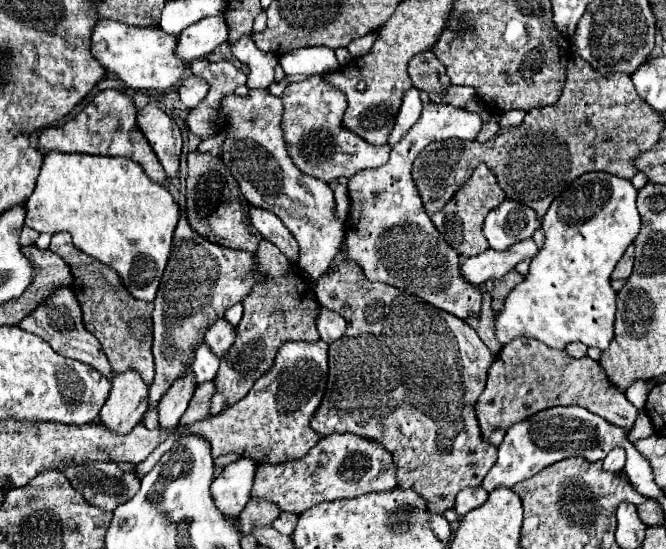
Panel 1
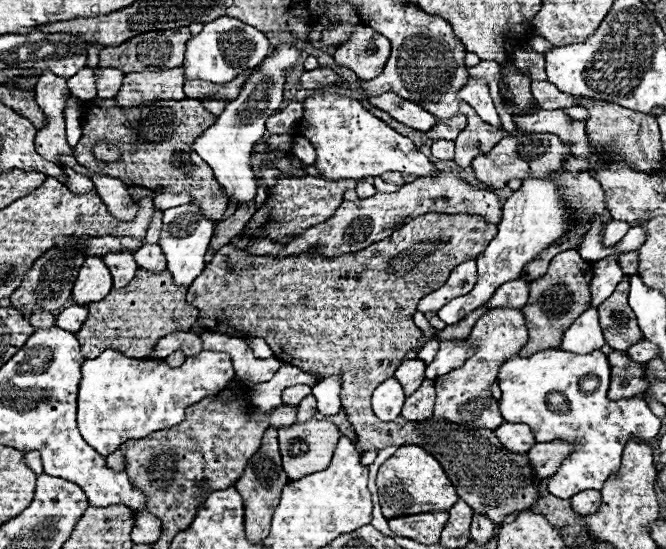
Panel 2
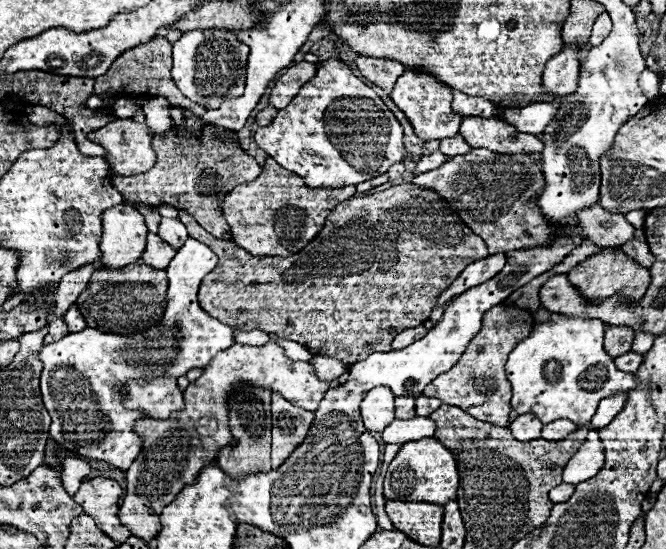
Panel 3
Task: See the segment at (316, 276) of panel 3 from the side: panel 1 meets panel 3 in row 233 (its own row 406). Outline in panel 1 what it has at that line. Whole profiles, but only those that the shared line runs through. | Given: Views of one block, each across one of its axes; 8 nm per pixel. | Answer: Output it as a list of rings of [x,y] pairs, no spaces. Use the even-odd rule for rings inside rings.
[[[340,262],[340,266],[336,266],[336,270],[328,270],[316,282],[316,296],[318,296],[320,304],[336,310],[344,318],[356,318],[356,322],[348,322],[346,334],[340,340],[330,344],[330,350],[328,350],[330,376],[328,376],[328,384],[326,384],[326,394],[324,394],[324,398],[320,402],[320,410],[316,410],[316,414],[312,418],[312,428],[316,432],[320,432],[322,436],[330,436],[332,432],[352,432],[352,434],[358,434],[358,436],[364,436],[364,438],[380,440],[394,454],[394,464],[398,466],[398,486],[400,488],[414,488],[416,492],[420,492],[426,498],[428,508],[432,508],[434,514],[442,514],[444,510],[452,508],[456,494],[466,486],[480,486],[484,476],[488,474],[488,468],[492,468],[492,464],[496,462],[496,448],[482,440],[480,428],[476,424],[476,414],[474,414],[474,402],[480,396],[480,392],[484,390],[486,372],[488,372],[488,368],[490,368],[490,364],[494,360],[492,352],[476,336],[476,332],[472,328],[468,328],[468,324],[464,320],[460,320],[458,316],[448,314],[448,312],[444,312],[440,308],[434,308],[432,304],[420,300],[418,296],[400,292],[398,288],[392,288],[388,284],[372,284],[372,282],[368,282],[364,278],[364,272],[360,272],[360,268],[356,268],[356,264]],[[204,382],[204,384],[198,384],[196,386],[196,392],[188,404],[188,410],[184,412],[184,416],[180,419],[180,426],[190,424],[190,422],[196,422],[196,420],[202,420],[202,418],[208,418],[208,400],[214,392],[214,384],[212,382]]]

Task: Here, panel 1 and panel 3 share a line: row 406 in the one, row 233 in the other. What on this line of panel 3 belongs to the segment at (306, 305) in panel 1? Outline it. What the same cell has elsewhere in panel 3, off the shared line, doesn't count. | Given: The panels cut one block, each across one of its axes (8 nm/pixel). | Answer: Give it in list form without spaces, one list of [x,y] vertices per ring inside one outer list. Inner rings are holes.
[[[184,110],[184,118],[184,126],[172,126],[166,134],[154,136],[152,148],[158,156],[154,168],[136,176],[114,174],[112,184],[128,202],[148,206],[170,204],[178,210],[186,210],[188,214],[192,214],[196,222],[212,236],[226,238],[228,224],[222,218],[224,196],[234,186],[254,180],[262,172],[262,168],[238,144],[220,140],[216,126],[202,122],[202,118],[198,118],[190,110]]]

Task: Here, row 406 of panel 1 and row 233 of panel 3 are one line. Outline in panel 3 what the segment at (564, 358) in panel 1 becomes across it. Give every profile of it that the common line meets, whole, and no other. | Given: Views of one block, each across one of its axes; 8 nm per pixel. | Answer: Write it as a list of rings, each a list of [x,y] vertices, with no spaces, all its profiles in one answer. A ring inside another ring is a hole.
[[[472,148],[468,154],[450,158],[440,168],[416,176],[412,184],[436,190],[474,234],[484,238],[490,254],[546,246],[552,238],[552,228],[536,206],[536,198],[544,190],[544,174],[528,154],[496,154]],[[592,206],[578,214],[582,236],[598,246],[616,248],[634,240],[634,226],[626,222],[624,214],[610,214],[602,206]]]

